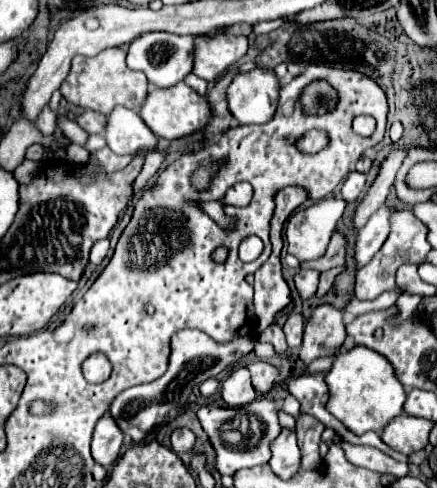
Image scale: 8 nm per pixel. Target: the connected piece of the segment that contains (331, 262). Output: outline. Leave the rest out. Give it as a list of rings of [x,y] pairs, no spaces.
[[[336,229],[332,239],[330,239],[330,245],[326,249],[326,255],[316,259],[316,261],[308,261],[308,263],[302,263],[300,267],[302,269],[316,269],[316,271],[328,271],[332,267],[338,267],[346,261],[346,235]]]

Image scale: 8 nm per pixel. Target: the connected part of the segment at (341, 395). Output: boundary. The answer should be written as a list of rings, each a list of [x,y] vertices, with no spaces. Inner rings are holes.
[[[354,345],[352,349],[336,351],[332,369],[326,373],[326,385],[330,389],[326,409],[356,435],[366,431],[382,431],[396,415],[402,413],[406,399],[402,383],[396,379],[388,359],[376,355],[376,351],[368,351],[368,347]]]

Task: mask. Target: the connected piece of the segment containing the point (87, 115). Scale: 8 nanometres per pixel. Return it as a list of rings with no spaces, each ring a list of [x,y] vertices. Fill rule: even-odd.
[[[84,111],[82,115],[76,117],[76,123],[86,131],[86,133],[102,133],[106,117],[96,111]]]

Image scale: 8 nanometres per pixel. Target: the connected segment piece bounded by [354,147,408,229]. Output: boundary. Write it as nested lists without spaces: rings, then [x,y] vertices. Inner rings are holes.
[[[404,147],[394,149],[394,151],[388,155],[388,159],[382,163],[378,177],[376,177],[374,183],[370,185],[370,189],[368,189],[366,197],[362,199],[362,203],[356,207],[356,217],[354,217],[354,221],[356,221],[356,227],[358,227],[358,229],[362,229],[364,223],[368,221],[368,217],[370,217],[380,205],[384,205],[384,201],[386,201],[386,197],[388,197],[388,193],[390,193],[390,187],[392,187],[392,183],[394,183],[394,175],[396,175],[398,167],[402,165],[406,153],[408,153],[408,151],[406,151]]]

